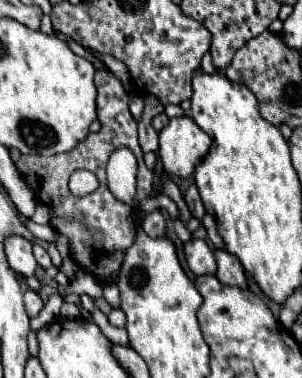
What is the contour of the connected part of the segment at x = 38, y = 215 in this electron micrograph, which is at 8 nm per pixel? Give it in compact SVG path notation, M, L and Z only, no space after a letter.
M37 203L36 211L31 217L31 219L41 225L47 225L50 222L50 212L48 206L46 204Z

